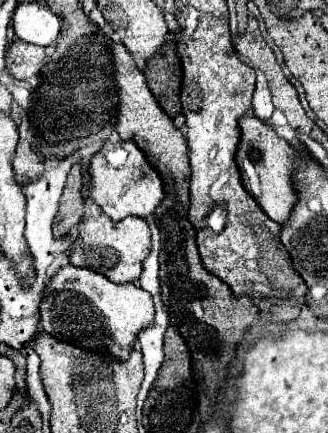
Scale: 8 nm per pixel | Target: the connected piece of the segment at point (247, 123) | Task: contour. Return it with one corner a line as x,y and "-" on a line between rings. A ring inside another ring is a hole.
256,116
240,118
240,130
242,130
242,138
240,138
236,162
238,162
240,174
244,178
244,186
256,198
256,202
260,202
260,208
274,222
284,224
284,222
288,222
288,218
294,210
294,204
298,202
294,174
296,174
296,168
300,166
302,158
290,142
282,140
268,124
264,124

